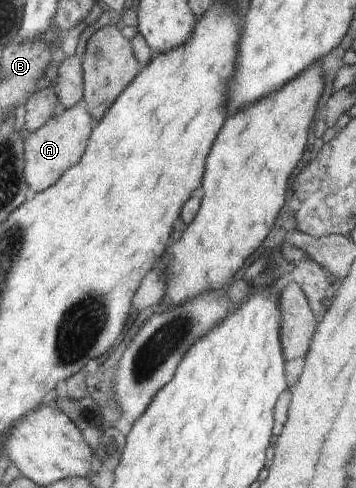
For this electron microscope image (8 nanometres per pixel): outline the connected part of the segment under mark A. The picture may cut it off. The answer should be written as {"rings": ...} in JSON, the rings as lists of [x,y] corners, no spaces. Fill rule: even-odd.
{"rings":[[[81,102],[73,107],[62,109],[45,126],[28,133],[26,139],[25,180],[34,194],[44,192],[54,185],[70,167],[77,165],[85,153],[89,133],[93,129],[93,116]]]}

